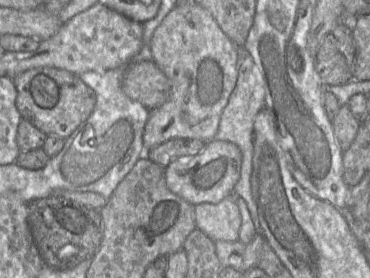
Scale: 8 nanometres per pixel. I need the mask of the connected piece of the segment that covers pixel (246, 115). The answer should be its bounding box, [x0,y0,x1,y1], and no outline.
[215,55,265,235]

